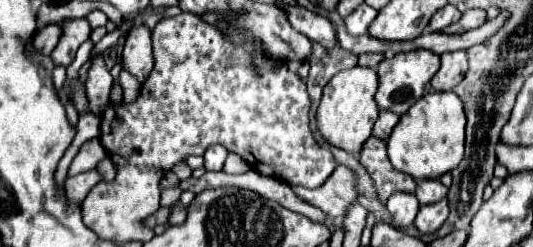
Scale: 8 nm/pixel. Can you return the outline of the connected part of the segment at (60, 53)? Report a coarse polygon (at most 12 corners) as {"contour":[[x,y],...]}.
{"contour":[[66,20],[54,64],[68,66],[90,38],[88,20]]}

